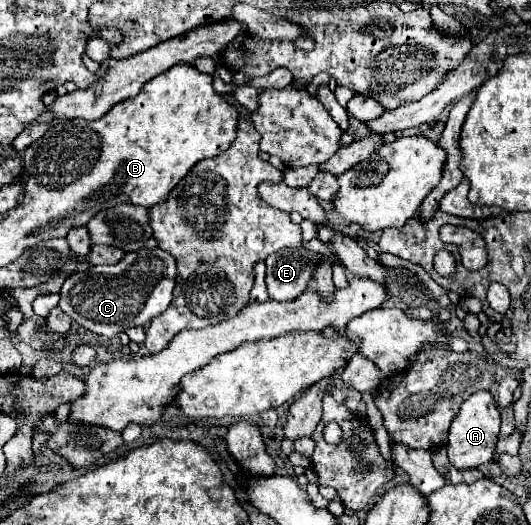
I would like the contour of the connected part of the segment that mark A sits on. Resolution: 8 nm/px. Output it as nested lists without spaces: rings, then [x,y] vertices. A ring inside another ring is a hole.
[[[478,391],[460,405],[458,415],[452,419],[448,435],[448,457],[456,469],[474,469],[492,461],[500,433],[500,411],[490,391]]]

